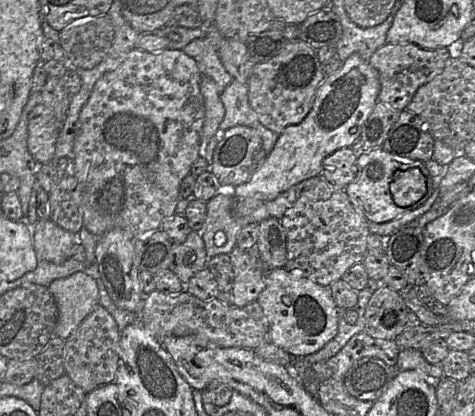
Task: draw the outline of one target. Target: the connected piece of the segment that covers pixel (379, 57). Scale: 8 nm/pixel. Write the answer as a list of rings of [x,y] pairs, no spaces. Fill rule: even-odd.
[[[386,43],[381,46],[369,59],[369,64],[379,74],[379,101],[399,111],[406,109],[418,88],[442,72],[450,57],[447,47],[424,49],[414,43]]]

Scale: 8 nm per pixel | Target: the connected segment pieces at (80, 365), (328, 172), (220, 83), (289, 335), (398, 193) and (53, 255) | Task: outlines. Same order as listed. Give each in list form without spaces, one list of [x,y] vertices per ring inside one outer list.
[[[98,304],[65,340],[63,357],[65,374],[86,393],[114,382],[119,361],[120,333],[111,314]]]
[[[349,147],[336,150],[322,162],[321,178],[337,190],[345,190],[357,174],[357,156]]]
[[[203,36],[191,41],[182,50],[195,60],[202,75],[210,77],[215,82],[219,93],[232,82],[233,77],[224,68],[208,37]]]
[[[285,267],[266,271],[266,286],[257,302],[264,313],[268,341],[294,358],[319,351],[337,334],[337,306],[329,288],[292,275]]]
[[[417,168],[397,170],[393,174],[389,188],[394,203],[406,208],[422,198],[426,191],[426,180]]]
[[[50,219],[38,220],[34,226],[29,227],[32,229],[32,241],[37,261],[48,261],[55,264],[61,264],[68,259],[68,253],[71,246],[78,242],[77,233],[62,229]]]

